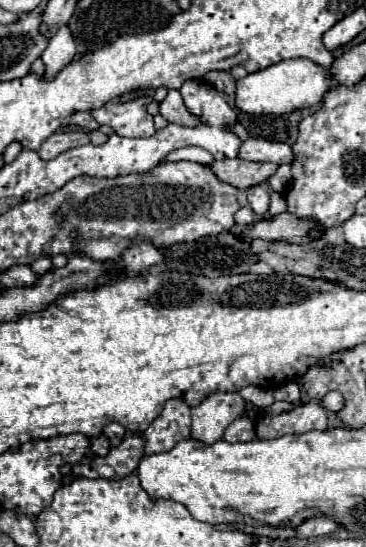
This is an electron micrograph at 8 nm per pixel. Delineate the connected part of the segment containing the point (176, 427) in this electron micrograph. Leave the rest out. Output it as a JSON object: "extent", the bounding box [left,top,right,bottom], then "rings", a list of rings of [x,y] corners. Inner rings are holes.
{"extent":[144,397,190,455],"rings":[[[182,397],[170,399],[162,413],[144,431],[146,455],[170,451],[178,441],[190,437],[190,407]]]}

